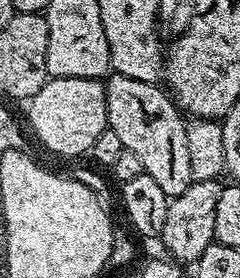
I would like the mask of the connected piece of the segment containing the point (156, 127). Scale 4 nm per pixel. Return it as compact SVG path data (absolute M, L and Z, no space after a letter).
M112 74L105 83L105 105L108 128L121 137L123 150L138 157L143 174L153 177L161 193L168 197L185 193L193 181L193 169L189 166L187 123L170 94L159 83Z

